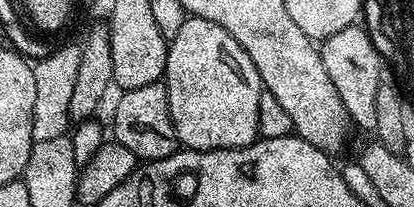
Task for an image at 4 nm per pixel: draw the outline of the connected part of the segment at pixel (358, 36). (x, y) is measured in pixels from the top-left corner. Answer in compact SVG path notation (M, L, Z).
M361 24L349 25L344 27L344 31L336 31L336 35L325 38L321 42L320 52L324 71L328 71L328 79L332 79L344 103L347 118L362 129L376 130L376 91L384 80L384 60L376 51L369 33Z

